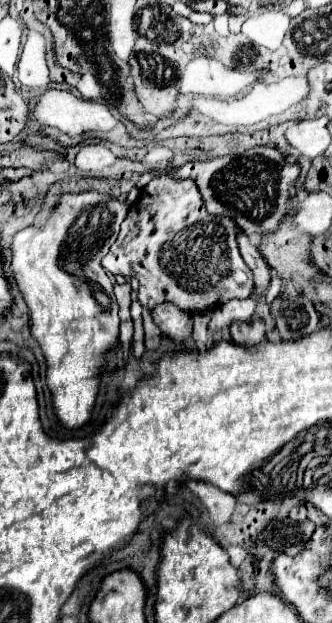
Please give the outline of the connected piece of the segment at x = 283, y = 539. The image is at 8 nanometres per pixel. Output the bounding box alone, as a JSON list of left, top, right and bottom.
[262,518,316,554]

